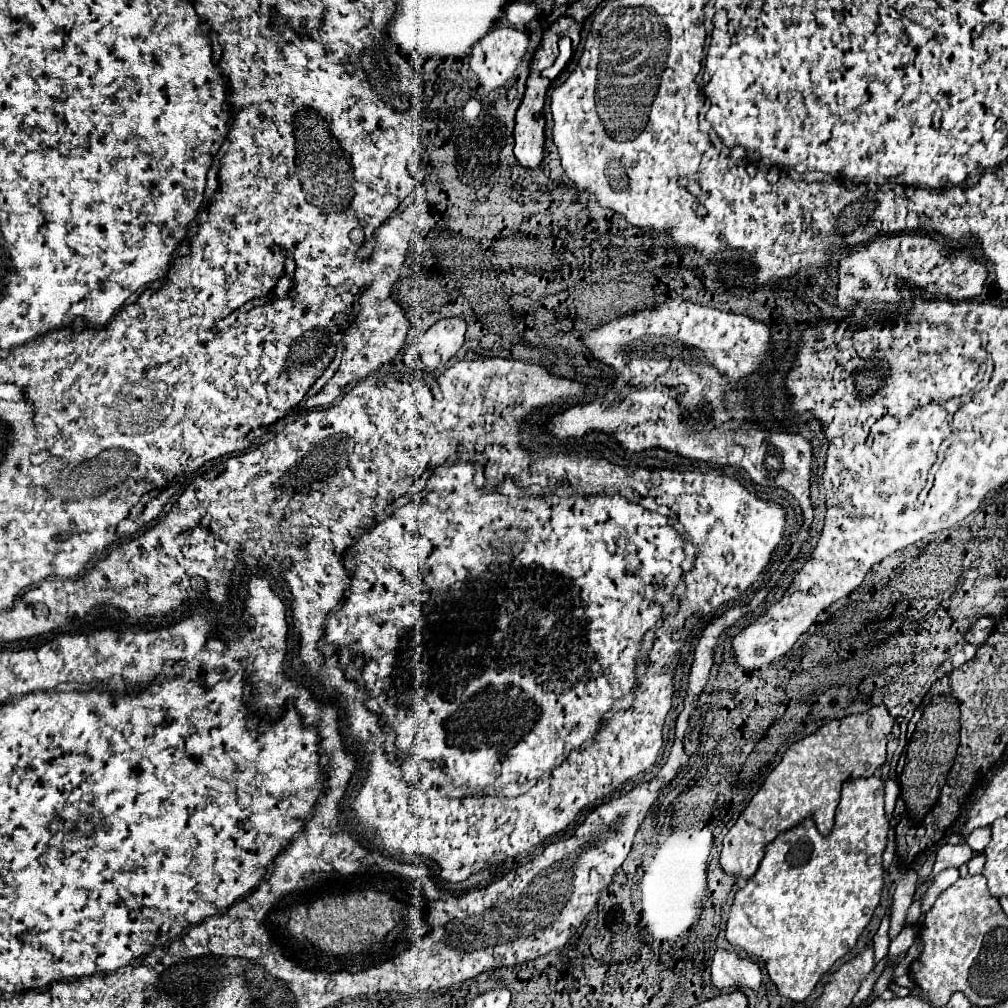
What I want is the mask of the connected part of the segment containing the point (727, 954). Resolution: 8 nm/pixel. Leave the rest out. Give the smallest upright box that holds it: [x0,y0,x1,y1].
[711,951,761,991]

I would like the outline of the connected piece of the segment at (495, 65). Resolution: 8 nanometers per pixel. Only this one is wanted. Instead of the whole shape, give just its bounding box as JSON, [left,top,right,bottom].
[471,26,529,93]

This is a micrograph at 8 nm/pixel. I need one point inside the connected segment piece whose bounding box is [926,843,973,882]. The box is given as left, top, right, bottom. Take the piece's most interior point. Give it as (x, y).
(948, 855)

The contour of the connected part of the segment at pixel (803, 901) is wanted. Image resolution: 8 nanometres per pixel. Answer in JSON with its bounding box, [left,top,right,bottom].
[727,777,889,1001]

